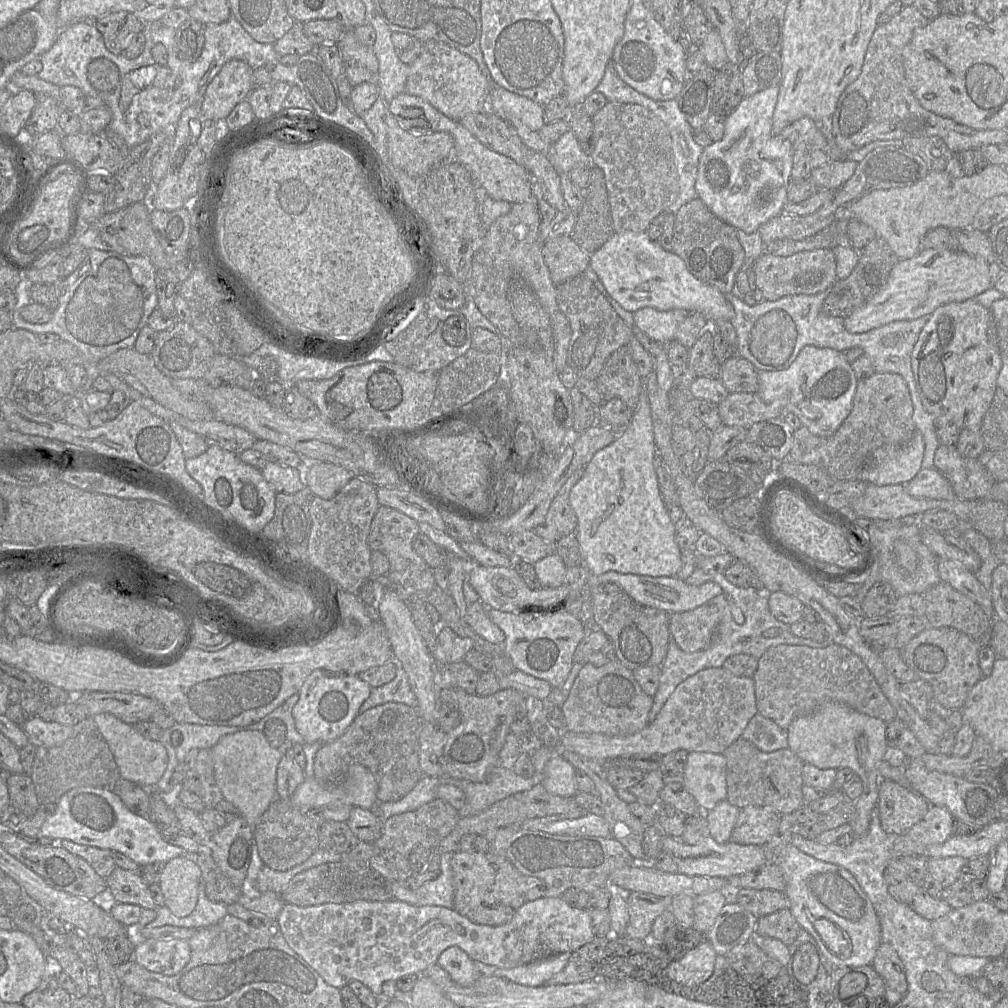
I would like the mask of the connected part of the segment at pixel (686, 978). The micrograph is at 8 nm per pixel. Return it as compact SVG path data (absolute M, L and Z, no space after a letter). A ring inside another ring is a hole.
M707 940L688 951L683 957L674 959L665 968L665 975L681 985L691 986L705 982L713 973L718 954Z

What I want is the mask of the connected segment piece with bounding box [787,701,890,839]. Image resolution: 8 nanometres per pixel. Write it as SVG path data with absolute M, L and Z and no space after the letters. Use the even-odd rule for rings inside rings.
M828 701L814 713L799 717L787 729L788 748L804 763L819 769L849 768L863 782L863 792L854 802L856 814L849 822L855 839L869 830L872 811L877 806L880 774L878 764L890 755L886 739L887 723L838 702Z

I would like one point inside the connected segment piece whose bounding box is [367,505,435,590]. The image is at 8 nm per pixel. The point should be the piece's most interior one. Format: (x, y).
(391, 532)

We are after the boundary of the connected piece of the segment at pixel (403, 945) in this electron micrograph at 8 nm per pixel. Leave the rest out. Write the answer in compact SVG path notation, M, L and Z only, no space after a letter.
M548 896L532 901L526 901L508 922L498 926L477 924L467 917L461 915L454 908L434 905L416 906L397 899L388 901L360 900L351 903L322 904L308 907L299 907L290 903L284 903L276 921L279 924L280 930L286 942L292 948L292 950L301 956L324 979L327 984L341 989L347 986L351 981L359 981L367 986L376 996L381 996L382 986L387 981L396 981L401 977L408 975L422 975L426 969L437 964L437 960L441 953L451 946L461 948L473 961L479 961L486 965L492 965L500 968L514 968L554 954L563 952L572 953L594 938L591 918L586 909L575 908L563 900L562 897Z

